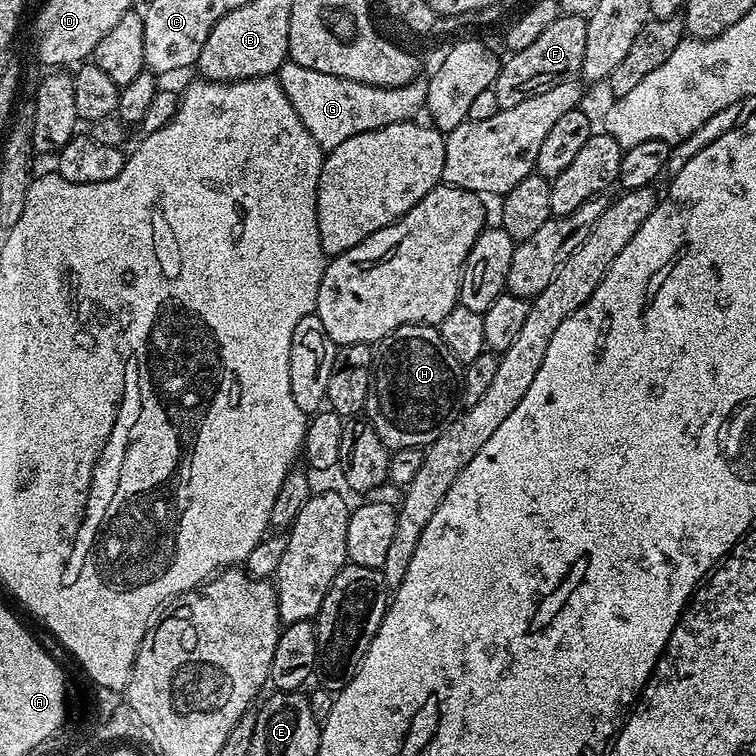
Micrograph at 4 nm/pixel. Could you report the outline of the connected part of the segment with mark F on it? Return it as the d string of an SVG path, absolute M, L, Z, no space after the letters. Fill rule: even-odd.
M561 14L534 42L520 52L513 52L500 65L500 73L495 82L496 97L500 109L518 106L534 94L546 90L563 80L571 80L581 75L580 67L586 58L586 32L588 21L584 16Z

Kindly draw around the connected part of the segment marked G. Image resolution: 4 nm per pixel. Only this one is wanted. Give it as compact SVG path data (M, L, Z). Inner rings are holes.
M289 58L281 66L278 79L286 98L290 98L290 106L294 106L294 114L302 118L302 126L310 130L310 138L325 150L342 146L342 142L354 138L354 134L366 134L403 120L416 120L428 102L428 81L424 78L411 80L401 88L383 88L354 82L350 78L338 78L334 74L322 74L322 70L298 66L298 62Z

